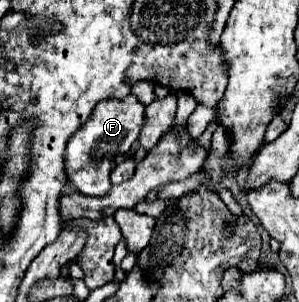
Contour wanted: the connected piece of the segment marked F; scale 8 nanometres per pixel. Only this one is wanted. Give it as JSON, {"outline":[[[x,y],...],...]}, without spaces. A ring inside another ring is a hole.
{"outline":[[[132,93],[124,99],[104,99],[94,107],[92,119],[88,119],[88,123],[84,123],[84,127],[80,127],[80,131],[76,131],[76,135],[68,141],[66,171],[70,183],[74,183],[80,193],[90,197],[102,197],[110,191],[112,161],[116,155],[126,153],[138,139],[140,129],[146,121],[144,109],[146,105]]]}

